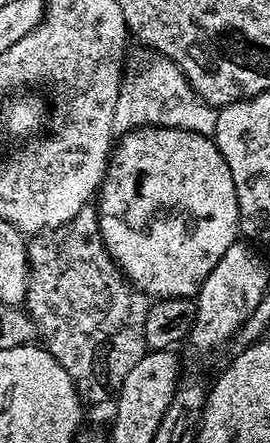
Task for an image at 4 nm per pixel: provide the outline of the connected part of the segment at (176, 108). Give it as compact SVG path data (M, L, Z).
M157 55L154 61L141 61L122 76L119 99L115 103L113 132L124 135L132 129L182 129L212 137L217 122L217 109L208 105L189 85L174 61Z

